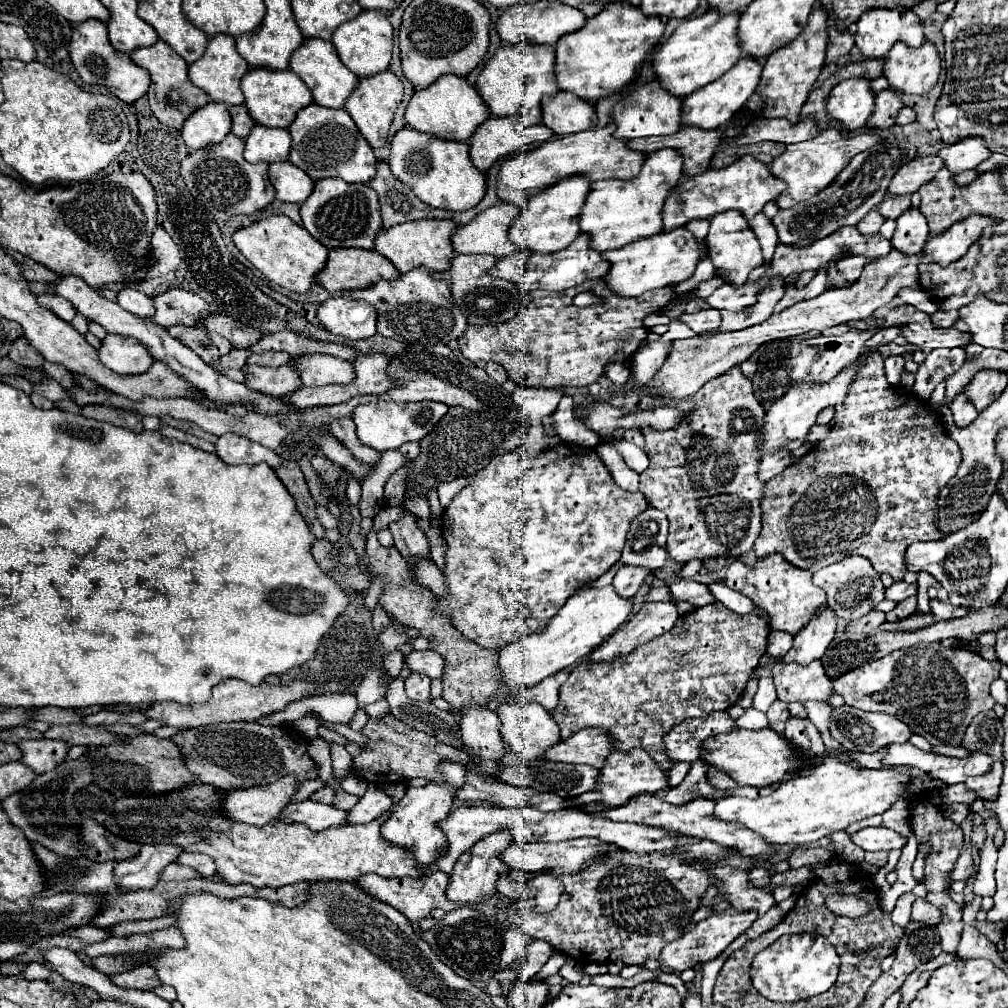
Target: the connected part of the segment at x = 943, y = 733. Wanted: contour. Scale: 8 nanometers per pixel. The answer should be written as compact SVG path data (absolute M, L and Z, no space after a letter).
M922 643L908 649L892 651L890 655L882 659L868 661L848 673L844 673L840 679L834 681L834 691L844 697L846 705L862 709L862 711L882 711L896 715L902 719L912 733L918 733L926 737L930 745L954 745L958 747L962 743L962 735L966 733L966 727L978 715L982 709L992 709L994 699L988 693L990 683L1000 673L1000 661L986 661L978 653L960 649L960 647L944 647L942 643Z

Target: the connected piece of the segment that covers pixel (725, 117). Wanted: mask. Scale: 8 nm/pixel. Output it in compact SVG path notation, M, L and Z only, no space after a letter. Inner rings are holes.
M742 57L730 71L726 71L714 83L708 83L708 87L700 87L698 91L682 99L682 125L696 125L702 129L724 127L734 117L734 113L742 109L742 105L750 99L760 81L760 73L762 65L758 59Z

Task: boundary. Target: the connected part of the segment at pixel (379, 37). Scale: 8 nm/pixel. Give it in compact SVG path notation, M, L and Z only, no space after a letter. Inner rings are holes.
M362 11L350 23L342 23L332 35L332 43L342 59L342 63L358 77L372 77L382 73L390 65L392 57L392 25L388 17L380 11Z

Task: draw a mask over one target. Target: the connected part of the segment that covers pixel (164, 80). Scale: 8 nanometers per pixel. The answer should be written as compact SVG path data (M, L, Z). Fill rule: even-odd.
M154 43L150 47L140 47L136 51L130 53L132 61L144 69L150 71L152 75L152 85L148 89L148 101L150 101L150 109L152 113L160 119L160 123L174 127L174 129L182 129L184 121L200 107L204 107L210 97L206 95L206 91L202 91L200 87L196 87L190 77L188 77L188 63L184 59L180 59L176 55L176 51L168 45L168 43Z

